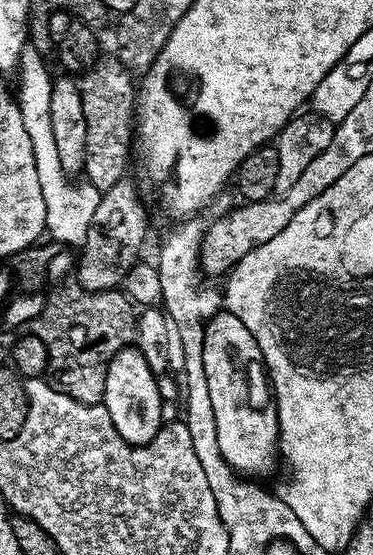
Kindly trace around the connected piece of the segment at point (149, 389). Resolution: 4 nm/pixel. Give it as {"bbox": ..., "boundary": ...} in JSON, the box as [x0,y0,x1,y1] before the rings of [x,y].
{"bbox":[101,347,161,445],"boundary":[[[124,347],[109,363],[105,375],[105,395],[101,404],[109,411],[109,419],[113,419],[113,427],[117,427],[117,435],[131,445],[148,445],[157,435],[161,427],[159,421],[159,389],[155,386],[157,374],[145,363],[138,348]]]}

